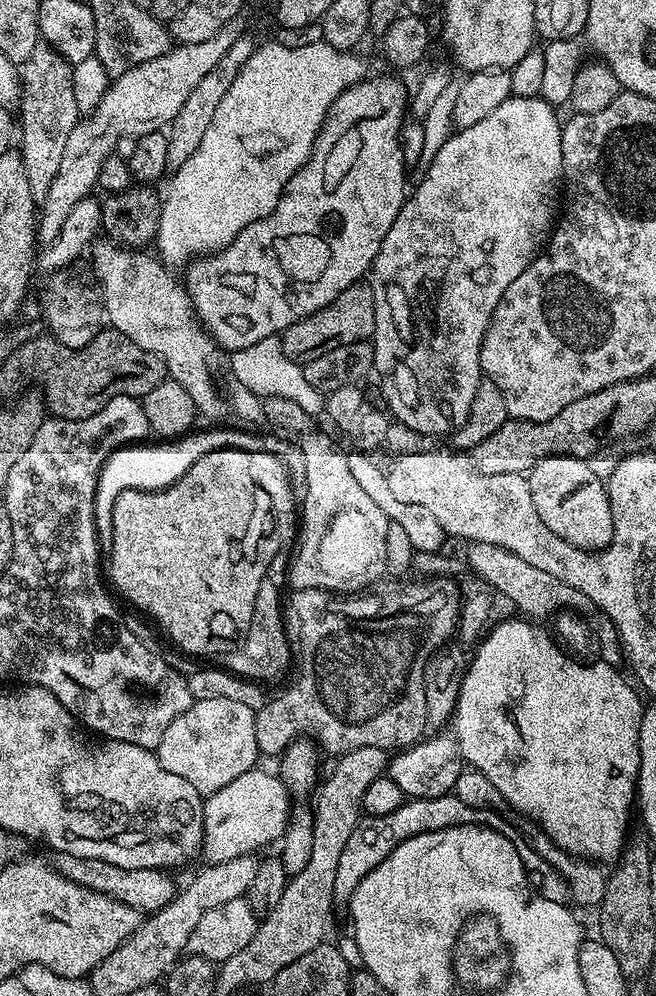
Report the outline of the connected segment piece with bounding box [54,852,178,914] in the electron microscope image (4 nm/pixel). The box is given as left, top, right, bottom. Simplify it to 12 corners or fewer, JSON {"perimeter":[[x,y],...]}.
{"perimeter":[[56,852],[56,871],[141,914],[178,884],[158,868],[123,868]]}

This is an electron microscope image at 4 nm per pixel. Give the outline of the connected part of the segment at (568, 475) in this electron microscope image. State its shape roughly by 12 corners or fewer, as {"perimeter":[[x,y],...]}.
{"perimeter":[[540,459],[534,508],[588,551],[613,540],[605,483],[587,459]]}

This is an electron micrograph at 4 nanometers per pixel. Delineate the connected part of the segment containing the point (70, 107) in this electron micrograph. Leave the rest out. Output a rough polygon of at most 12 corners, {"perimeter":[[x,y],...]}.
{"perimeter":[[51,44],[22,65],[24,145],[43,201],[82,113],[73,65]]}

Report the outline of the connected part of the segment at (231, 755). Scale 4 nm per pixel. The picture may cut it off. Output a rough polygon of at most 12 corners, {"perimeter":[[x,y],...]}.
{"perimeter":[[189,703],[155,748],[201,794],[257,767],[256,712]]}

